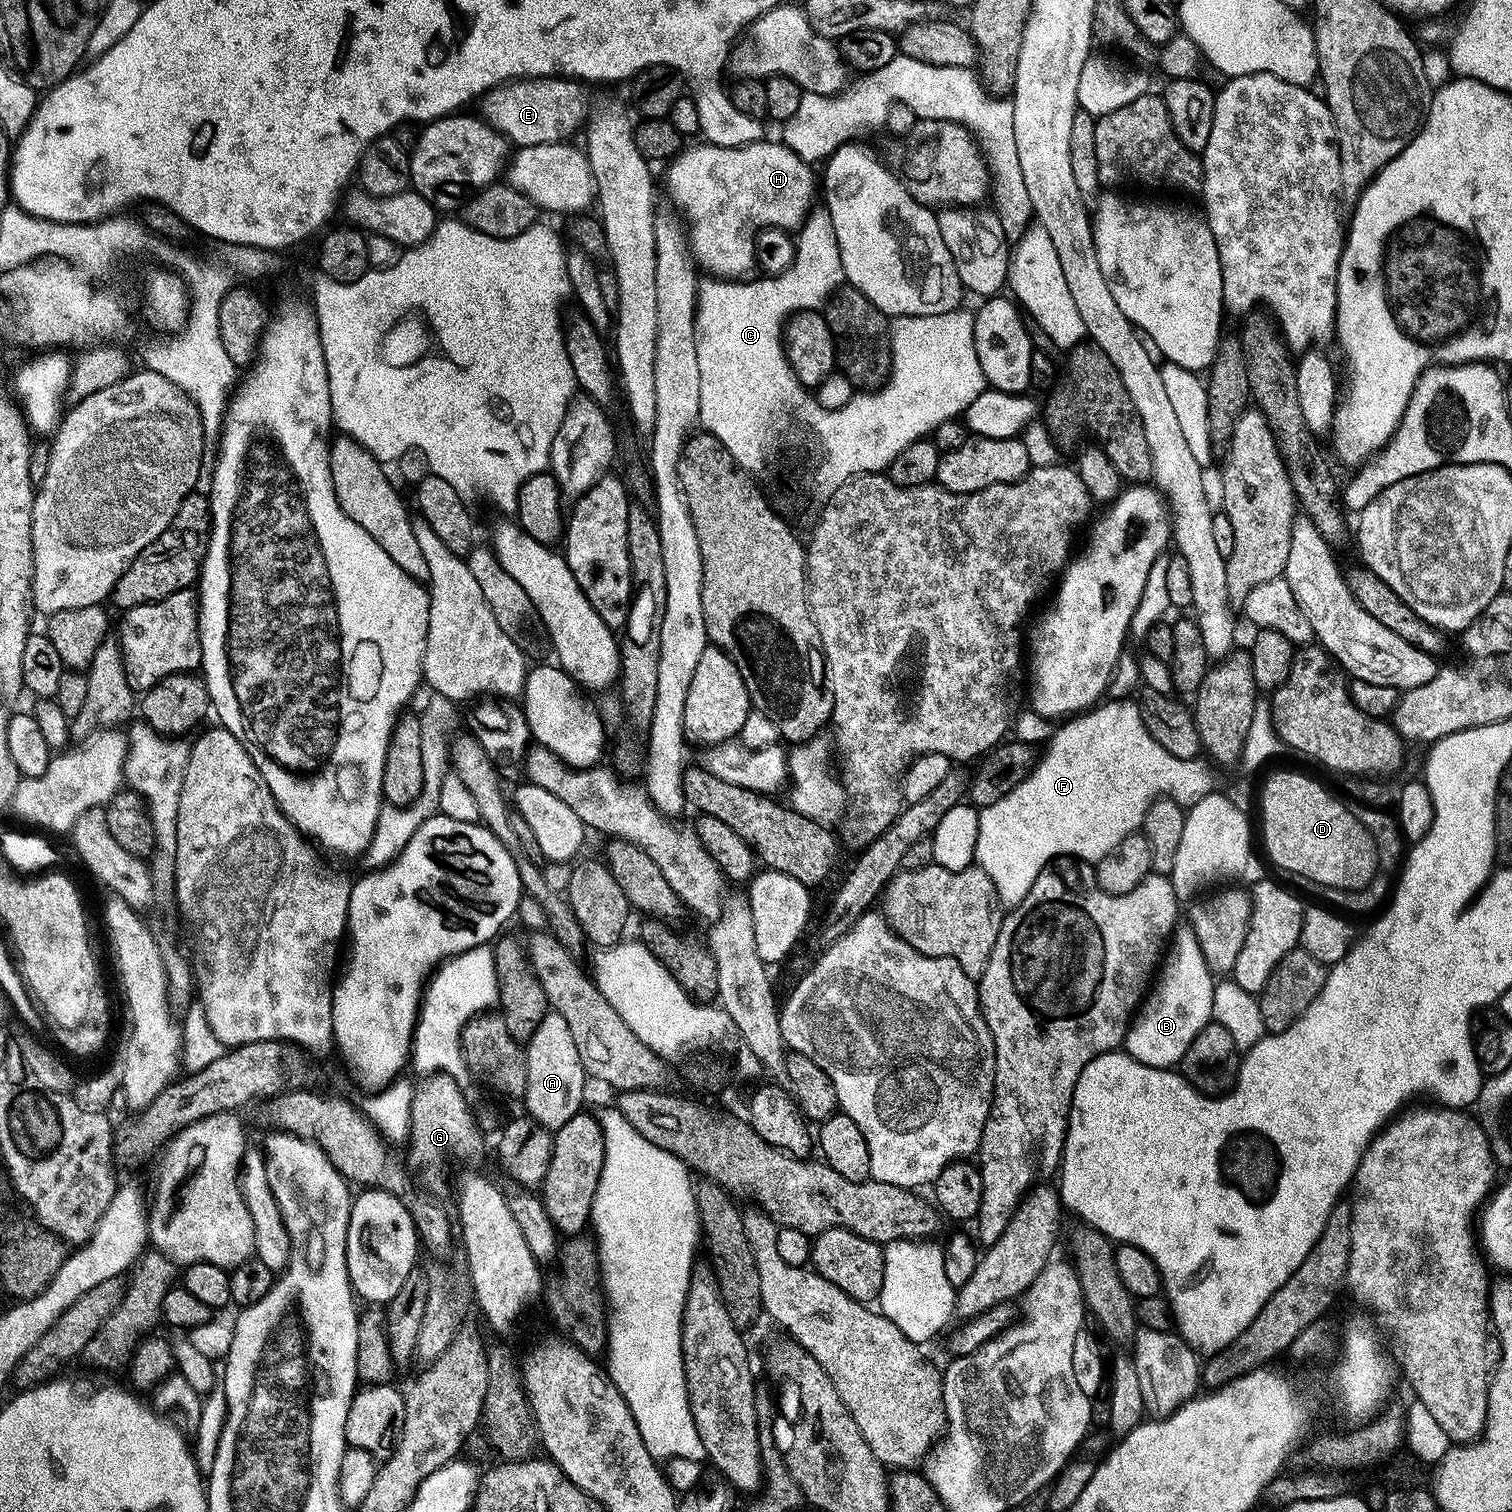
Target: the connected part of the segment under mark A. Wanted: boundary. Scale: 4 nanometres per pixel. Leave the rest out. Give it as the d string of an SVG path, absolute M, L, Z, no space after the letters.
M553 1010L545 1014L526 1043L526 1055L528 1077L522 1103L528 1107L527 1115L549 1130L566 1126L566 1122L570 1122L570 1118L574 1118L574 1114L578 1114L585 1107L586 1075L577 1047L574 1046L573 1035L570 1034L569 1023L562 1018L562 1014Z

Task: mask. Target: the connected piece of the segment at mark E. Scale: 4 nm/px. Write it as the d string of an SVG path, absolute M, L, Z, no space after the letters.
M557 75L516 78L480 96L478 112L491 131L502 133L516 148L559 144L585 127L590 107L579 87L583 88L575 79Z

